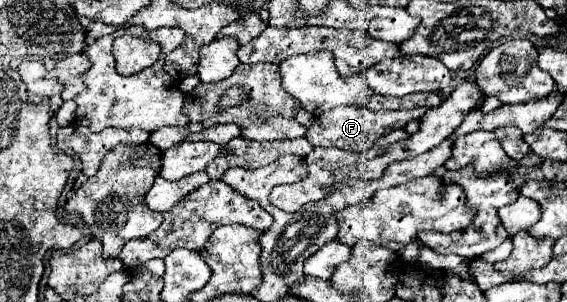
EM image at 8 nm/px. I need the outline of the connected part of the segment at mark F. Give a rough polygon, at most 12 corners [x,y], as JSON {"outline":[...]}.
{"outline":[[343,105],[315,117],[313,147],[365,153],[425,111]]}

